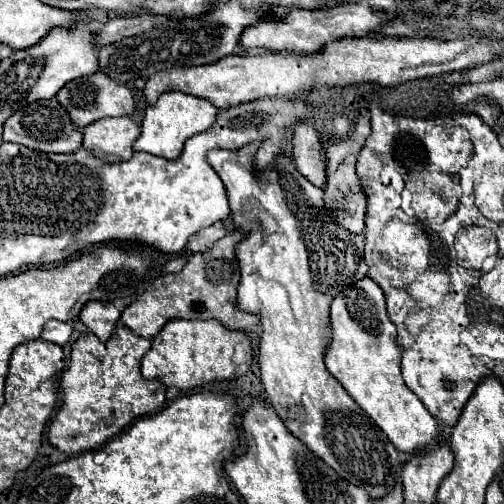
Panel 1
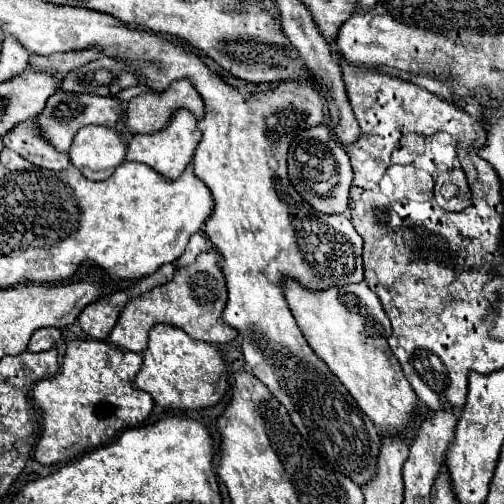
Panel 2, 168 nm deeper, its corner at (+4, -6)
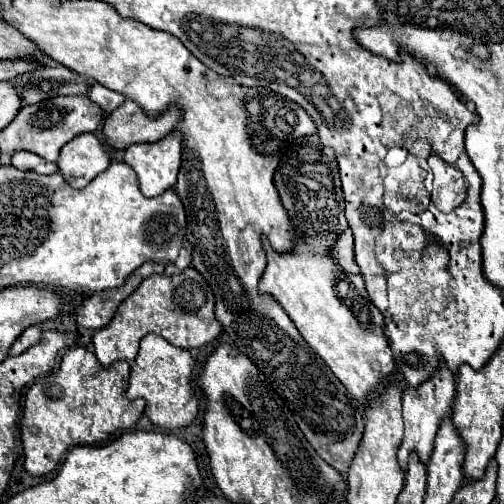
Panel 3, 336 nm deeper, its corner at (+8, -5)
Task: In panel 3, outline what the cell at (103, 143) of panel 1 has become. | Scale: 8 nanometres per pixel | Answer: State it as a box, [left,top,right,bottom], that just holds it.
[56,134,110,190]

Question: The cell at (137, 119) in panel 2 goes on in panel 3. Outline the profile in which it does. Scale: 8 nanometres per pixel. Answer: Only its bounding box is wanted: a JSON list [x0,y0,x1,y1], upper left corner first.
[102,100,180,150]

